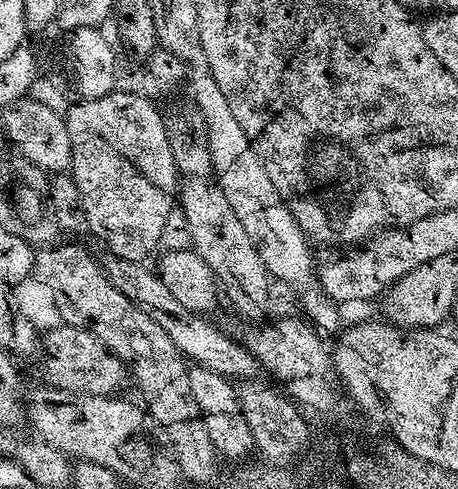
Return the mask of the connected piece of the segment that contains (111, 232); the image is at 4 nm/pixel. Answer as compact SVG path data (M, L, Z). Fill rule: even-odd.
M116 88L100 98L76 101L71 111L66 111L69 142L73 144L70 175L81 192L81 204L87 217L90 233L95 233L110 253L117 258L142 263L151 253L160 249L159 241L167 230L171 209L177 206L177 187L181 182L179 167L175 165L175 150L170 147L163 110L142 92Z

